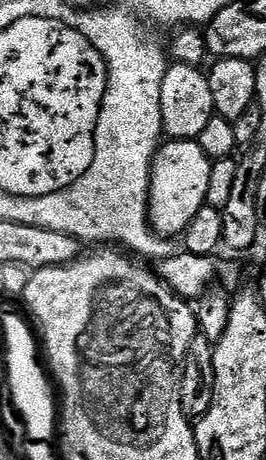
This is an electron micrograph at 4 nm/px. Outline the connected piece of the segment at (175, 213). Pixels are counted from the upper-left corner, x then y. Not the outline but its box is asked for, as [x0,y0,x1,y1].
[147,139,212,237]

